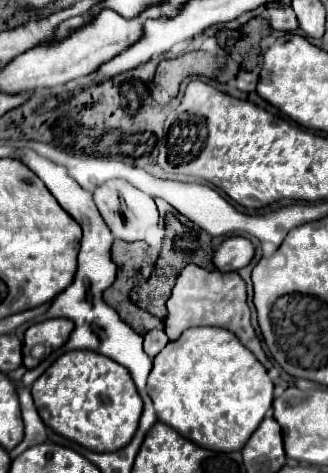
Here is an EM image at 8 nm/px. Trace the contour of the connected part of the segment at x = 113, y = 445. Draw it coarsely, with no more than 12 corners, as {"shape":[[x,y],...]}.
{"shape":[[62,354],[30,388],[42,422],[124,448],[142,398],[124,366]]}

